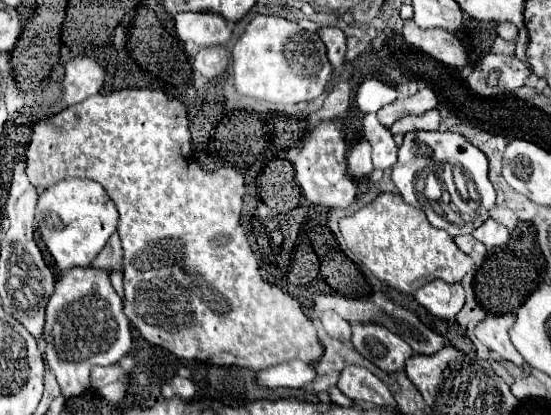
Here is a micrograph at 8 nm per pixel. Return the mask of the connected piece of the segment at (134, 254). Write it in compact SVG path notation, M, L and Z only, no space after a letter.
M157 89L97 93L53 117L41 119L33 133L35 137L25 153L31 183L47 189L67 177L91 179L103 185L117 205L117 231L123 243L125 315L143 339L181 359L241 365L255 371L291 359L315 363L321 357L317 331L299 301L265 283L259 275L255 253L239 221L245 195L243 175L231 167L205 173L193 161L187 107L179 99Z

